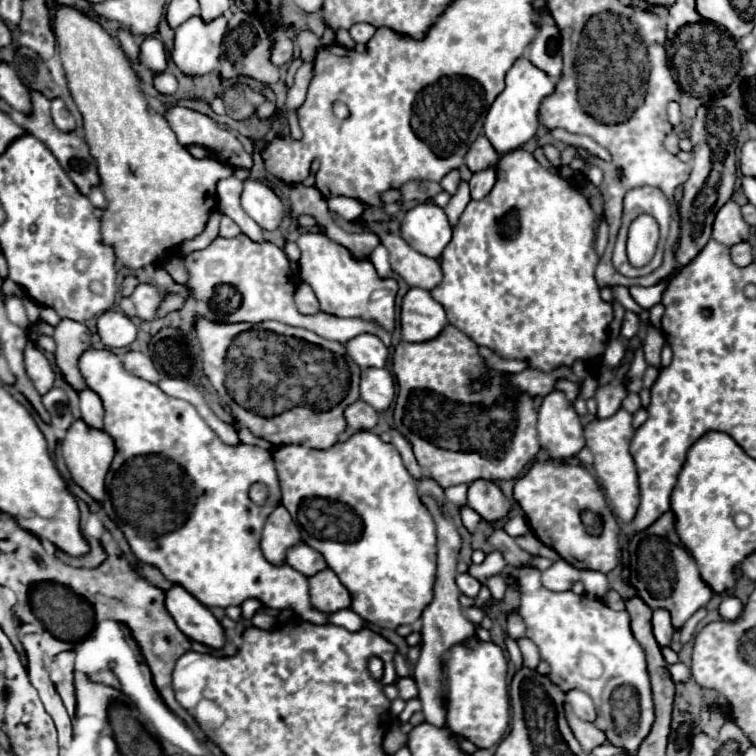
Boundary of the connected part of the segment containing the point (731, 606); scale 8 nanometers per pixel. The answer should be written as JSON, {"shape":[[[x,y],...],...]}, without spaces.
{"shape":[[[724,595],[722,605],[720,605],[720,615],[728,621],[734,621],[738,615],[742,613],[742,603],[738,597],[734,595]]]}

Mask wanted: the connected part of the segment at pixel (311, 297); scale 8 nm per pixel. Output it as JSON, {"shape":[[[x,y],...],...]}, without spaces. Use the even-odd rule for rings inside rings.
{"shape":[[[300,281],[294,291],[294,303],[296,303],[298,311],[302,311],[304,315],[314,315],[320,311],[320,305],[318,305],[318,299],[316,299],[312,287],[304,281]]]}

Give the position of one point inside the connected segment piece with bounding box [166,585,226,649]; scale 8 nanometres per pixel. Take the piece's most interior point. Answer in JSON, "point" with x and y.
{"point":[194,620]}

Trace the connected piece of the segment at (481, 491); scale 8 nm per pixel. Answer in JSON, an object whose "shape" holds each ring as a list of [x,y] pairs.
{"shape":[[[474,481],[468,489],[468,507],[472,507],[476,513],[480,513],[486,521],[502,519],[510,505],[506,497],[502,495],[500,487],[492,481]]]}

